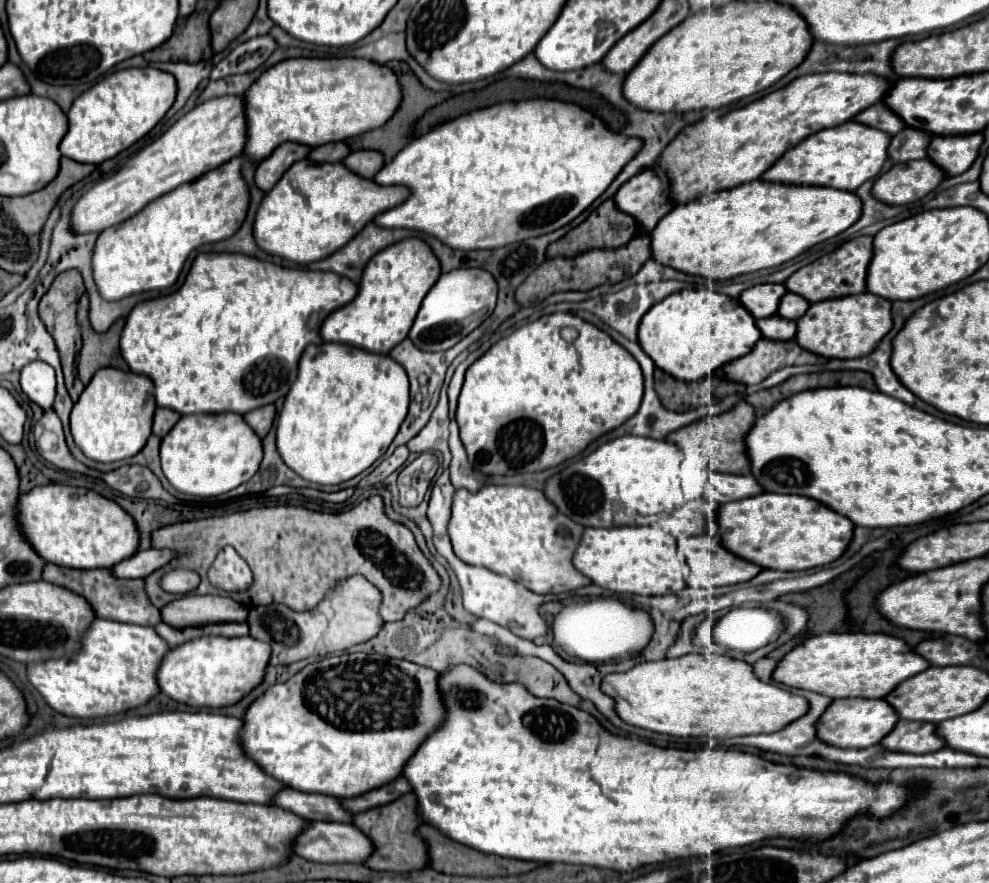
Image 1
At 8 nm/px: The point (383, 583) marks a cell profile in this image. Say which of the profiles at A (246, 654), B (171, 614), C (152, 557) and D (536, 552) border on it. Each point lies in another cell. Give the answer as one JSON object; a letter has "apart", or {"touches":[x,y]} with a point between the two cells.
{"A":"apart","B":{"touches":[223,596]},"C":{"touches":[168,562]},"D":"apart"}

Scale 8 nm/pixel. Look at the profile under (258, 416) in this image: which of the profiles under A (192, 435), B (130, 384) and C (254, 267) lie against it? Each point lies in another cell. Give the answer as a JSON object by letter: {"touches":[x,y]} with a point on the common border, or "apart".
{"A":{"touches":[252,428]},"B":"apart","C":{"touches":[257,408]}}

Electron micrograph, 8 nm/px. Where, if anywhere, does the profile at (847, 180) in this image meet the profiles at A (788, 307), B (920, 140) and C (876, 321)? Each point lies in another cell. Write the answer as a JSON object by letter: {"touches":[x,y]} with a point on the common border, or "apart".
{"A":"apart","B":{"touches":[888,147]},"C":"apart"}

